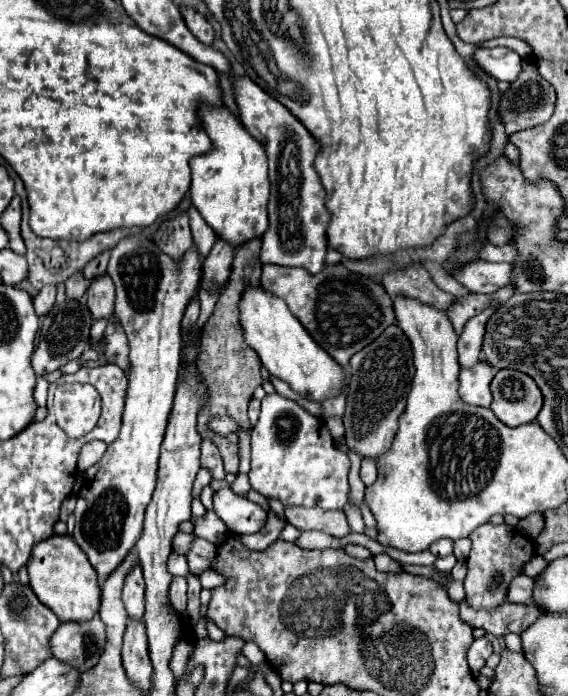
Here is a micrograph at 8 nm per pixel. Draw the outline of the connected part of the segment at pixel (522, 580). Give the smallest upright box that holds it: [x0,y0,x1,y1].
[508,574,534,604]

